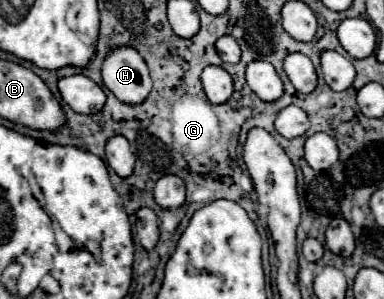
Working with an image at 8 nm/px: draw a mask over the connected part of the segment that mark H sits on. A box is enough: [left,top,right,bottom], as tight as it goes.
[101,47,151,103]

